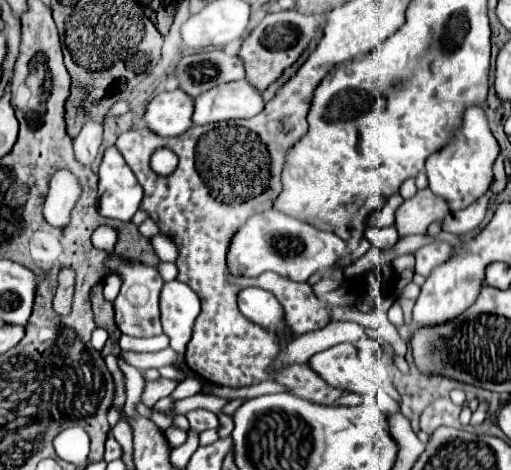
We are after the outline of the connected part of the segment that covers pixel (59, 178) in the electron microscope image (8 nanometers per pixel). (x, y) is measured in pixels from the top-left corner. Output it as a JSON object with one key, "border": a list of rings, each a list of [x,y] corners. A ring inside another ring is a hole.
{"border":[[[58,170],[50,180],[50,192],[46,196],[44,206],[44,218],[52,226],[60,228],[66,226],[70,220],[70,210],[74,208],[74,202],[80,196],[80,186],[74,174],[70,170]]]}

